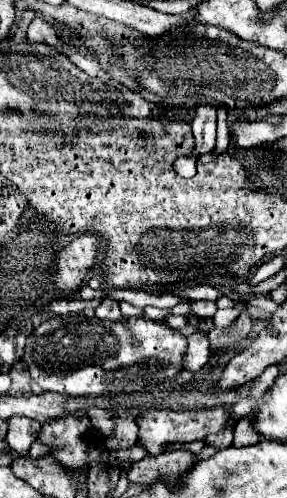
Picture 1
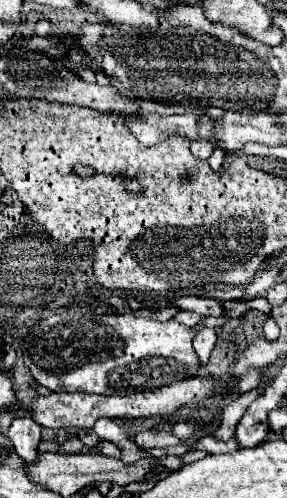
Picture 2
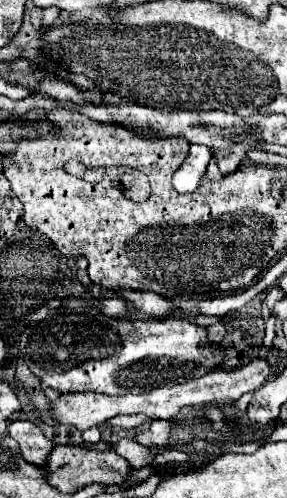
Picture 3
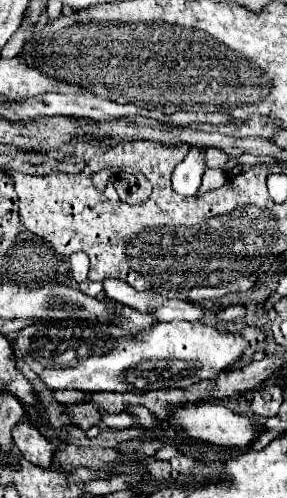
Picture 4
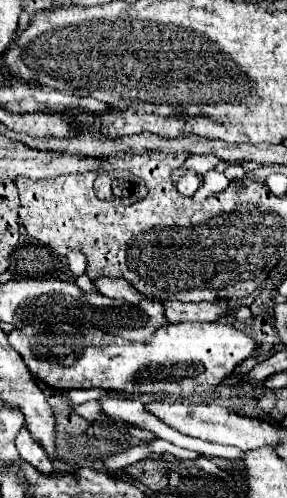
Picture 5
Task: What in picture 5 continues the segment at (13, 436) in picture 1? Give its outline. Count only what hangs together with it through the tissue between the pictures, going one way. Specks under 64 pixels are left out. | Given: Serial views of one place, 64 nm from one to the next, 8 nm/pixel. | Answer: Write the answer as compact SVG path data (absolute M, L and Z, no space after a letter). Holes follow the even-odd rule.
M24 428L20 430L20 436L16 436L16 448L18 448L20 458L22 458L24 462L32 464L40 474L46 474L46 476L52 474L54 466L52 466L52 462L48 460L46 452L40 450L40 444L36 444L36 442L32 440L32 436L28 436L28 432L26 432Z

